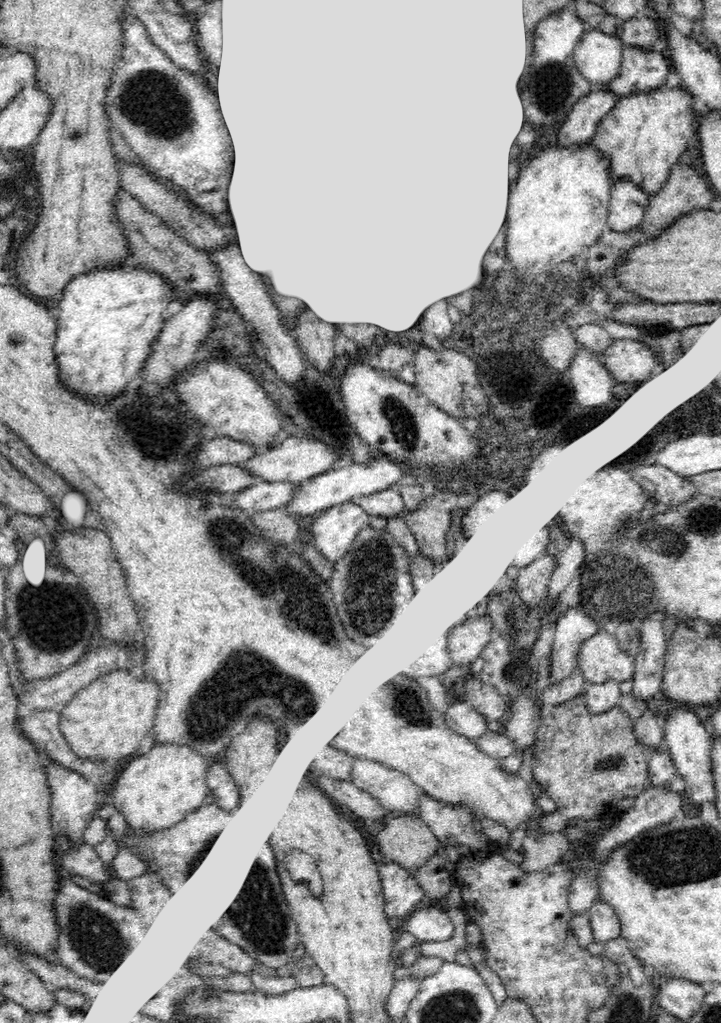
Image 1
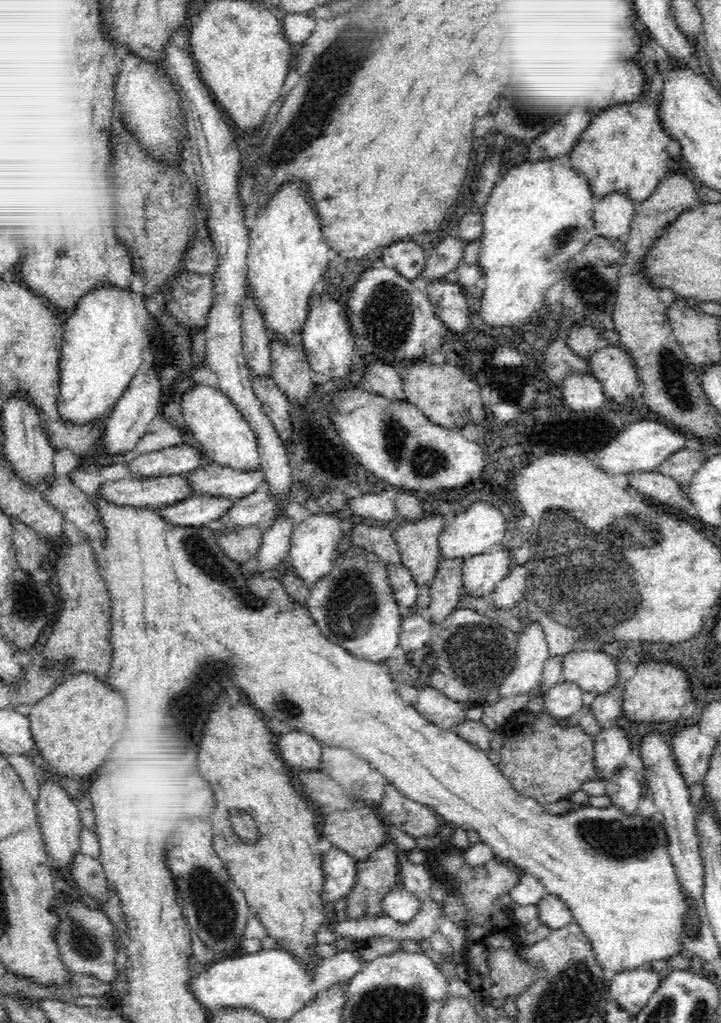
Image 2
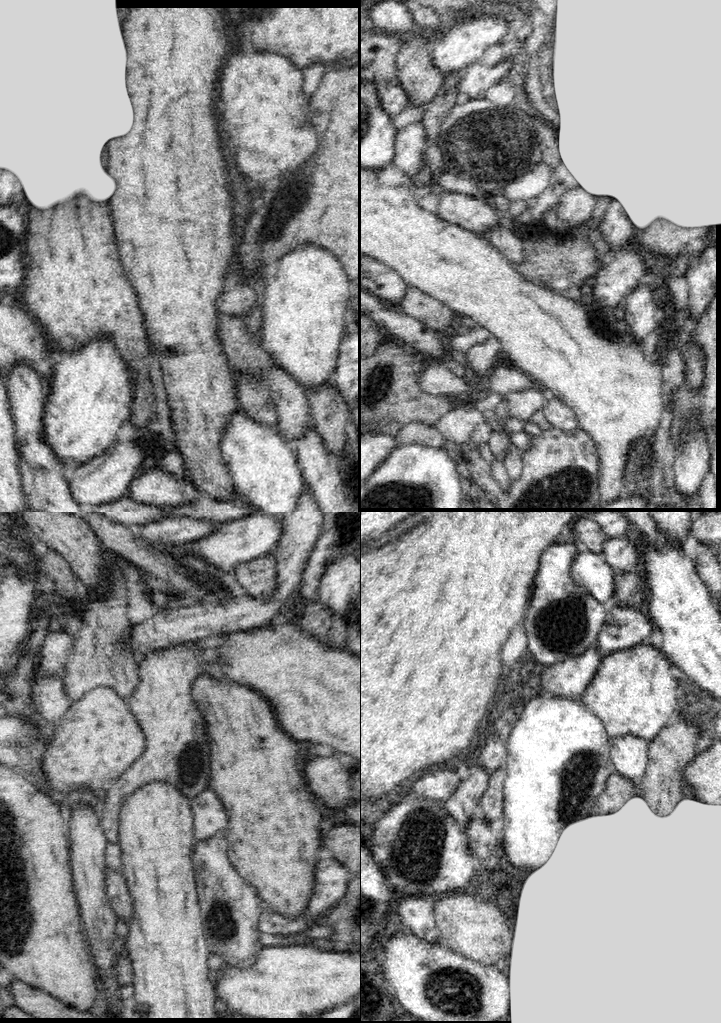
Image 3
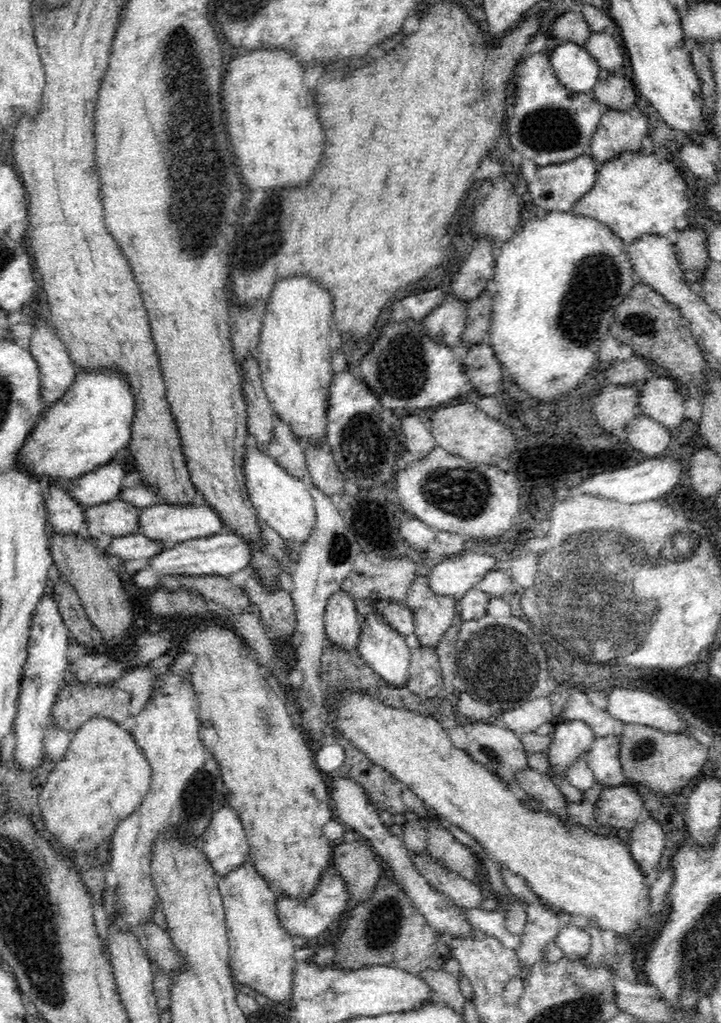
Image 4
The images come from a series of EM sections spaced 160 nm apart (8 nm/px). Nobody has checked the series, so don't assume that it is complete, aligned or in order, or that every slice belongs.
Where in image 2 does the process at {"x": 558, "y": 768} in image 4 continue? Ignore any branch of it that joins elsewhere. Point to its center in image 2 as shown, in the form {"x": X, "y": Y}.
{"x": 564, "y": 699}

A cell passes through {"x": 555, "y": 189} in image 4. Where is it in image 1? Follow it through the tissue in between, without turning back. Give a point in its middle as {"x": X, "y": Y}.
{"x": 579, "y": 126}

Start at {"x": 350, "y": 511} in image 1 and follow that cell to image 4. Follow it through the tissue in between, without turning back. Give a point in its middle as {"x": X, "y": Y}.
{"x": 343, "y": 623}

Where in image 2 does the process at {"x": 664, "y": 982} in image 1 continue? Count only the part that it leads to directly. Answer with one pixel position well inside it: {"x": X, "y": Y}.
{"x": 631, "y": 988}

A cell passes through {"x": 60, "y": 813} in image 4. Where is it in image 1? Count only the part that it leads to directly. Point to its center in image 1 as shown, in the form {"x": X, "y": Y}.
{"x": 108, "y": 720}

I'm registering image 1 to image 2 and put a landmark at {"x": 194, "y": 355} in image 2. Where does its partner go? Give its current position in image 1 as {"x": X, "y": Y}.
{"x": 216, "y": 353}

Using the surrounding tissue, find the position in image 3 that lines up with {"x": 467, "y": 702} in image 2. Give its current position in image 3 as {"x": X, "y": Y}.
{"x": 476, "y": 189}

